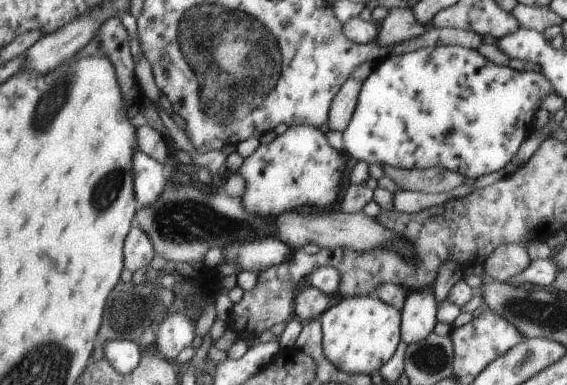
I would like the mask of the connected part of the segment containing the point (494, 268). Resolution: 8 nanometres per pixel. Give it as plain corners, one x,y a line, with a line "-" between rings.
502,244
485,259
483,271
496,281
509,282
521,274
530,262
526,244

